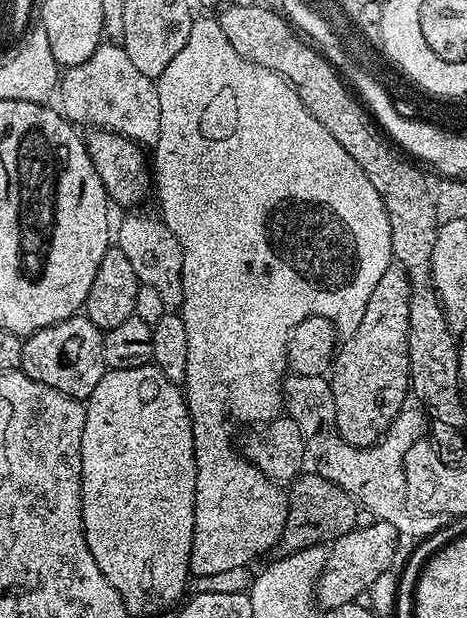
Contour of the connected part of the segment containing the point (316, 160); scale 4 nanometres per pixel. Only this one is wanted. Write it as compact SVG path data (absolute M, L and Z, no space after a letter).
M198 17L194 21L191 28L191 36L187 36L187 44L183 48L183 52L178 52L175 60L171 60L171 64L167 64L167 68L163 68L161 77L156 79L156 83L157 91L159 92L159 140L151 150L151 178L155 183L155 198L157 194L157 202L161 205L159 217L165 223L165 227L173 233L175 240L179 240L181 251L183 252L183 301L179 307L181 319L187 328L187 372L185 373L183 383L183 393L193 394L193 408L189 411L189 415L193 418L195 464L197 465L197 475L195 476L195 532L193 533L189 573L193 578L202 578L203 576L215 576L215 572L228 572L231 568L249 566L254 561L253 550L261 550L261 546L268 546L270 550L273 550L269 542L261 542L261 514L233 514L233 474L225 474L225 430L221 430L221 426L205 426L205 386L214 380L215 377L223 376L227 381L221 386L217 386L217 394L221 394L221 398L225 398L225 394L229 394L229 398L233 398L233 402L237 402L237 406L241 406L241 410L249 410L249 414L257 414L257 410L253 410L253 402L261 402L261 394L257 394L257 390L261 390L261 386L266 386L271 381L269 358L284 359L285 342L289 338L289 329L291 327L302 322L304 318L310 318L311 316L323 316L330 320L337 320L340 314L359 316L363 312L363 308L367 308L367 300L371 296L371 291L375 289L379 276L383 276L383 272L387 272L387 268L393 262L391 224L387 224L387 208L383 208L383 200L379 196L379 192L375 192L375 184L371 184L371 180L367 180L363 168L359 168L359 164L355 164L355 160L351 160L351 156L345 151L343 144L339 144L339 140L335 140L335 136L331 136L331 132L327 132L325 125L319 120L315 120L315 116L311 116L309 109L301 103L297 93L293 91L292 86L284 78L281 78L273 70L268 70L259 64L251 64L247 60L243 60L243 56L239 56L239 52L235 52L235 48L231 48L227 36L223 36L223 28L216 17Z

